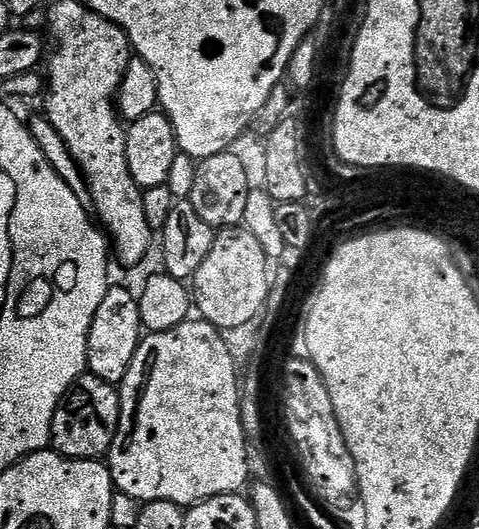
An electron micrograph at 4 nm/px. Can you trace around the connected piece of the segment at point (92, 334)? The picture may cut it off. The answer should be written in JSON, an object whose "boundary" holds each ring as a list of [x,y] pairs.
{"boundary":[[[117,284],[110,285],[96,310],[95,318],[92,319],[91,330],[88,334],[87,368],[92,375],[114,386],[126,376],[143,338],[138,302],[139,298],[134,291],[132,293],[129,289]]]}

